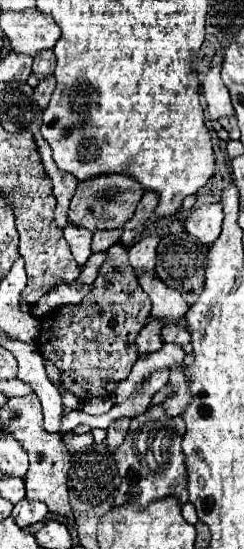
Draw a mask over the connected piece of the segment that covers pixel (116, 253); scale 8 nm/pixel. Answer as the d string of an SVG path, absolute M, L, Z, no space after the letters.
M113 244L107 250L105 264L99 268L95 288L91 288L83 302L63 306L43 318L37 350L45 360L59 368L59 384L79 402L87 402L95 396L111 396L139 358L135 338L147 324L149 310L151 300L143 292L137 274L129 264L127 248Z

